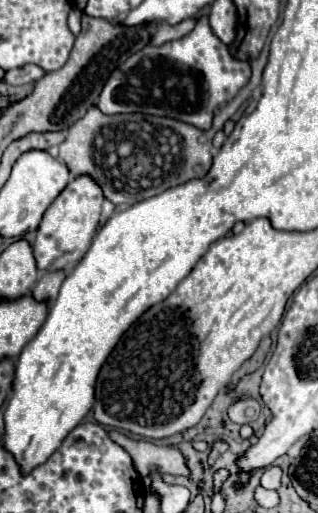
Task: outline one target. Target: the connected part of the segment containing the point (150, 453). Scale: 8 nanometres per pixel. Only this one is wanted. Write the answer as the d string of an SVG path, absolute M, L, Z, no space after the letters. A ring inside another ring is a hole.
M113 430L111 440L117 442L121 448L125 448L135 464L135 470L139 474L151 474L151 472L161 472L161 474L173 474L173 476L191 476L187 468L185 456L177 448L167 448L167 446L155 446L145 440L131 440L129 436Z

